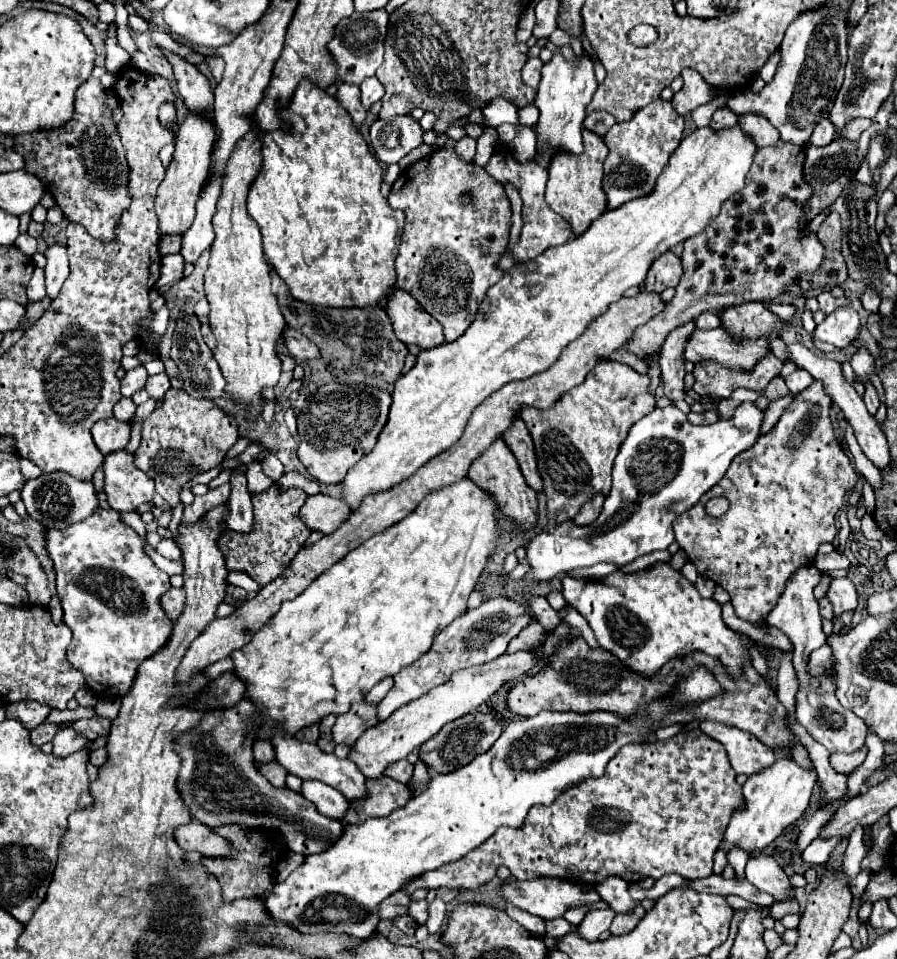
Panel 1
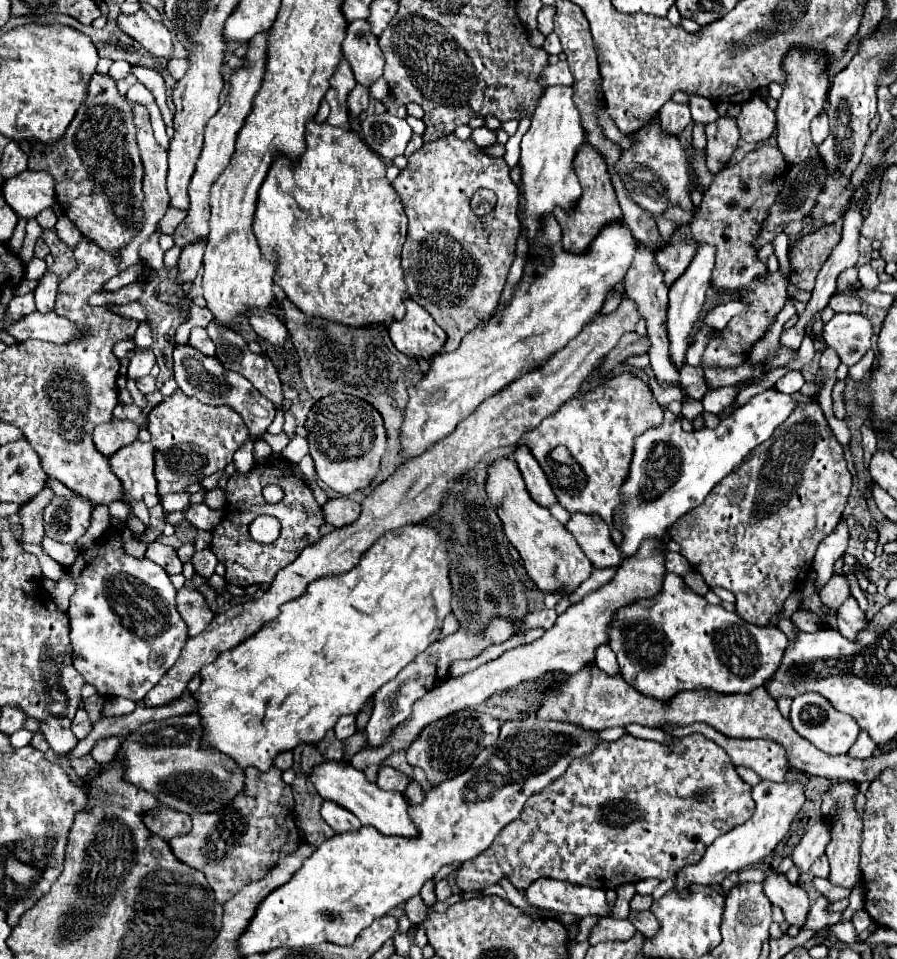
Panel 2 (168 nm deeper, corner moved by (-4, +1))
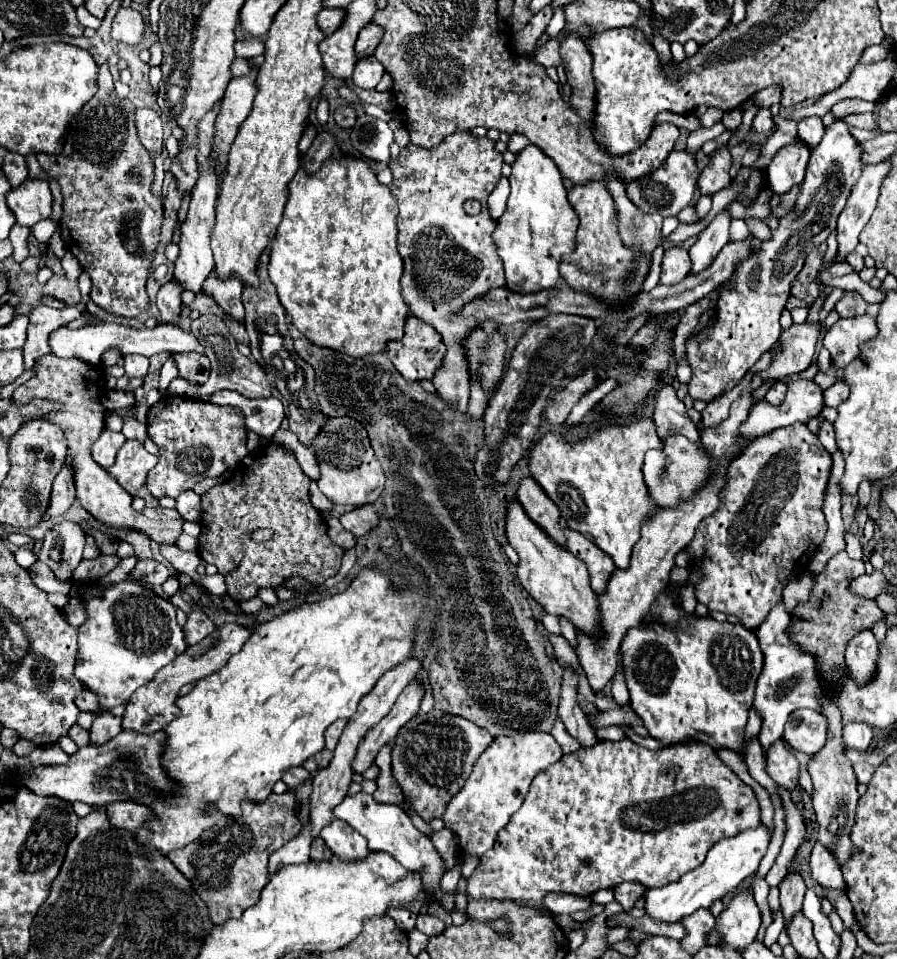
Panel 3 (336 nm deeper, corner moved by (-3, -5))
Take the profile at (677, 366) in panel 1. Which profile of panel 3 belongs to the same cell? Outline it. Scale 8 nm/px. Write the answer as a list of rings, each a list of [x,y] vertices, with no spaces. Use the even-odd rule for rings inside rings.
[[[721,210],[707,228],[697,236],[697,242],[691,246],[689,256],[693,262],[691,272],[703,272],[719,254],[719,250],[729,242],[729,224],[731,216],[727,210]]]

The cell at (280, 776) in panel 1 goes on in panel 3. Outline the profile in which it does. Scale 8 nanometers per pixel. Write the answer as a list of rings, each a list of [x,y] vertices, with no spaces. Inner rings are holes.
[[[293,792],[271,794],[265,806],[241,802],[243,814],[239,818],[223,816],[217,824],[203,832],[203,836],[181,848],[177,852],[169,852],[169,860],[173,866],[193,884],[193,890],[201,896],[201,900],[213,900],[213,912],[209,918],[215,924],[223,924],[229,918],[239,918],[245,908],[253,906],[259,900],[261,888],[269,882],[267,874],[267,854],[275,852],[291,838],[295,838],[301,830],[301,822],[295,814],[295,796]]]

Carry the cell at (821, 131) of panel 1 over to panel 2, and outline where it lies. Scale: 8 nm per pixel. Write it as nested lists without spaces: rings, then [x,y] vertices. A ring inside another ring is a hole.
[[[820,114],[812,122],[812,142],[816,146],[820,146],[820,142],[826,138],[826,134],[828,134],[828,116],[826,114]]]

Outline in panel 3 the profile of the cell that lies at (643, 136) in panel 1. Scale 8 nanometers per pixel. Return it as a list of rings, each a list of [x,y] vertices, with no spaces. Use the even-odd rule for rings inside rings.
[[[671,152],[665,166],[657,168],[655,172],[651,172],[649,176],[629,182],[627,186],[627,196],[629,200],[641,208],[643,212],[657,212],[661,216],[677,216],[677,212],[681,212],[685,206],[689,206],[689,200],[693,198],[695,192],[695,184],[697,184],[697,160],[695,156],[687,154],[687,152]]]

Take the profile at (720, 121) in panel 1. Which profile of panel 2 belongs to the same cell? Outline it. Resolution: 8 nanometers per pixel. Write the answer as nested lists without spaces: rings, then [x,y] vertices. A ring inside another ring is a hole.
[[[724,114],[716,122],[706,124],[706,138],[708,138],[706,166],[712,174],[716,174],[728,164],[734,148],[738,146],[740,132],[738,132],[736,118]]]

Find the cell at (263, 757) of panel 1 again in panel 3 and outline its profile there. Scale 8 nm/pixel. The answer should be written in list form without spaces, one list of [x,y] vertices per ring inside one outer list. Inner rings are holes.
[[[297,766],[297,768],[291,768],[285,776],[283,776],[283,782],[287,784],[289,790],[297,788],[297,784],[303,784],[305,780],[309,780],[313,774],[309,774],[303,766]]]

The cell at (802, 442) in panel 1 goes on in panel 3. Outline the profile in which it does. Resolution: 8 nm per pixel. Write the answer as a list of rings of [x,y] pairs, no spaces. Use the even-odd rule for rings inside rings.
[[[805,424],[777,428],[769,432],[769,436],[761,436],[761,440],[753,440],[745,452],[729,464],[719,510],[701,520],[693,542],[687,546],[695,566],[703,572],[703,582],[695,586],[695,598],[705,604],[709,612],[719,610],[733,614],[745,628],[755,630],[769,610],[783,600],[781,592],[785,584],[807,570],[813,552],[827,534],[827,520],[821,506],[833,462],[817,440]]]

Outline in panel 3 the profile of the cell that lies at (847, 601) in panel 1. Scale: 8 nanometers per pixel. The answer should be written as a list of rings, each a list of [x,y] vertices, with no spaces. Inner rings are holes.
[[[871,630],[859,632],[849,642],[845,658],[857,684],[863,684],[863,680],[869,680],[869,676],[877,672],[877,640],[873,632]]]

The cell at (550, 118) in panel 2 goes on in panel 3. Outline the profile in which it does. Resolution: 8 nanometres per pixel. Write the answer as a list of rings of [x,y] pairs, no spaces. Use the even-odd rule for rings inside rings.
[[[529,144],[521,154],[517,154],[511,168],[513,174],[509,178],[511,194],[507,210],[497,220],[497,228],[493,232],[497,254],[505,264],[505,288],[517,294],[551,290],[559,282],[561,258],[575,248],[575,230],[579,220],[567,200],[559,168],[537,146]]]

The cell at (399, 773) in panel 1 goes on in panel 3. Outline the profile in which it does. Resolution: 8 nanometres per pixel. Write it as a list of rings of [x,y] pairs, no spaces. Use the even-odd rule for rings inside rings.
[[[383,746],[381,752],[375,758],[375,764],[379,766],[379,778],[377,778],[377,790],[373,792],[373,798],[379,804],[403,804],[403,792],[395,778],[391,776],[391,748]]]

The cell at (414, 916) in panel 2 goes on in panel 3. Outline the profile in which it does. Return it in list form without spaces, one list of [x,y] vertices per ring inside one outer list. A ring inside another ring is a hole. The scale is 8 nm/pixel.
[[[419,914],[415,928],[427,936],[437,936],[445,930],[445,922],[439,920],[437,916],[431,916],[431,914]]]

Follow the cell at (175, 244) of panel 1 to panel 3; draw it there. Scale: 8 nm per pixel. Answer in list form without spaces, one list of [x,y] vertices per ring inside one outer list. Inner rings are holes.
[[[207,160],[207,170],[201,174],[201,178],[197,180],[197,184],[191,192],[187,220],[181,226],[181,240],[179,240],[181,252],[179,252],[179,258],[175,260],[175,270],[173,270],[173,280],[181,282],[183,290],[191,290],[195,294],[201,292],[203,282],[215,264],[211,246],[209,246],[209,236],[211,236],[213,220],[215,220],[215,204],[217,204],[217,174],[211,166],[211,160]]]

